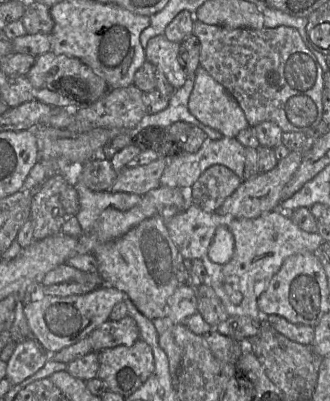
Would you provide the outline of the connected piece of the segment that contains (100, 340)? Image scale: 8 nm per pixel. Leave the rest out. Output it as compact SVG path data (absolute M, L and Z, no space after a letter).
M127 315L119 321L105 321L96 327L88 338L93 351L100 352L119 345L132 345L140 339L140 330L136 321Z

